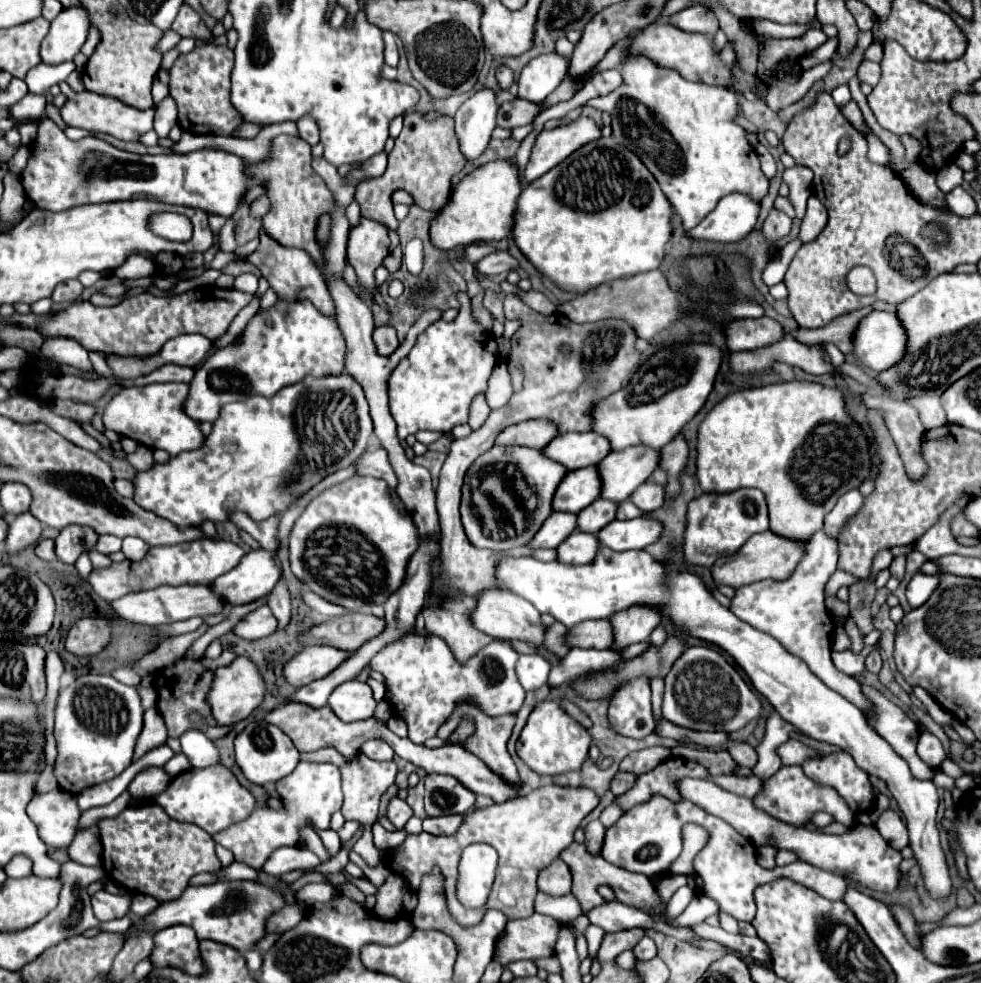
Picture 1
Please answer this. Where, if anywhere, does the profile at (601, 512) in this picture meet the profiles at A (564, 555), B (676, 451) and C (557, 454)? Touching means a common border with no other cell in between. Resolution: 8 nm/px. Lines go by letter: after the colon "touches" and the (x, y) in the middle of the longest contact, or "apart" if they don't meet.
A: touches (586, 530)
B: apart
C: apart

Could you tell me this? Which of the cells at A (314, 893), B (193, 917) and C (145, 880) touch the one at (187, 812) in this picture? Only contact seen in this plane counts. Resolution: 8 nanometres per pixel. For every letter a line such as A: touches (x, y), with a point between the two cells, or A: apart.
A: apart
B: apart
C: touches (179, 820)

